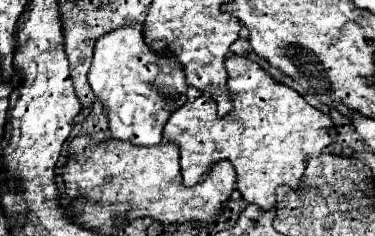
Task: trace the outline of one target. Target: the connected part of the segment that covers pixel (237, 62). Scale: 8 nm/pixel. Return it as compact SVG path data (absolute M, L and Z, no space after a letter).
M231 55L225 61L229 73L227 89L235 99L235 111L229 117L217 115L217 105L204 95L193 103L185 103L167 121L163 135L177 143L181 149L181 173L185 185L197 185L203 181L203 173L209 173L213 163L227 159L236 171L236 188L247 203L255 203L261 209L275 205L275 189L279 185L299 187L303 171L311 155L319 155L329 147L337 129L329 115L311 107L297 91L273 81L257 63L247 57Z

